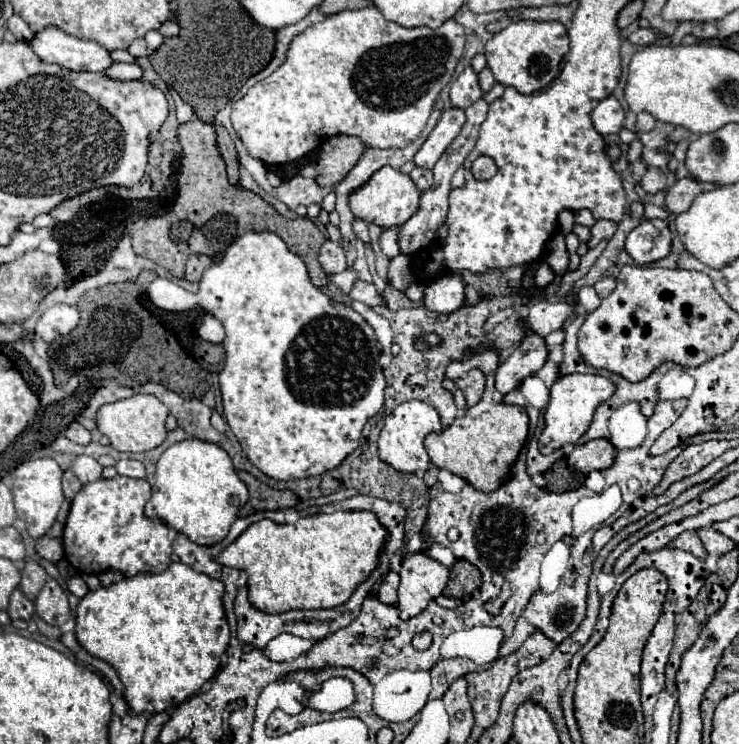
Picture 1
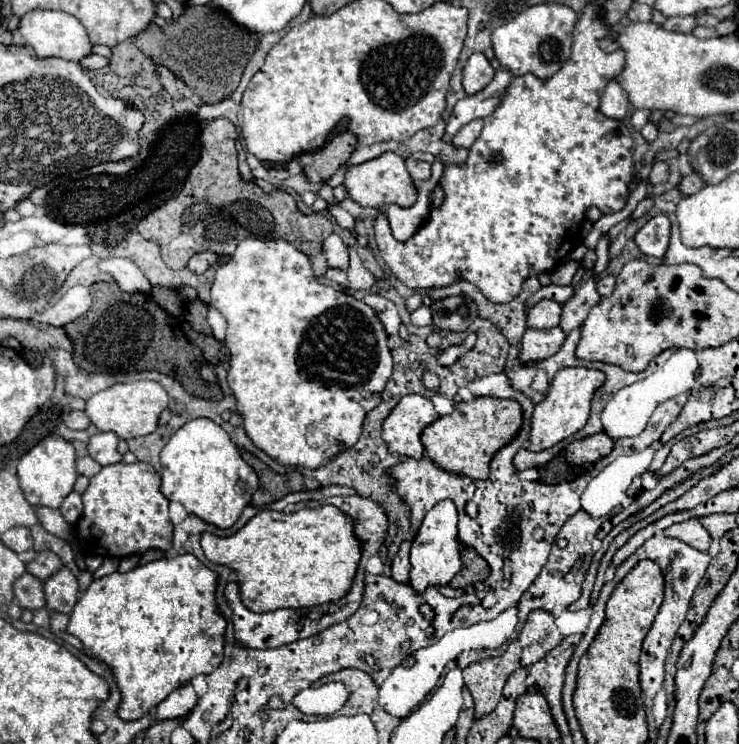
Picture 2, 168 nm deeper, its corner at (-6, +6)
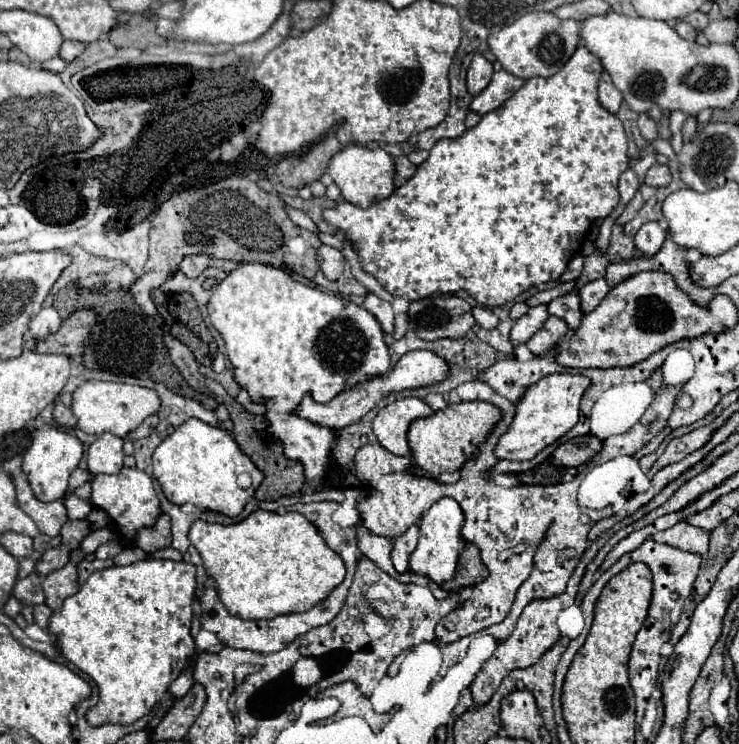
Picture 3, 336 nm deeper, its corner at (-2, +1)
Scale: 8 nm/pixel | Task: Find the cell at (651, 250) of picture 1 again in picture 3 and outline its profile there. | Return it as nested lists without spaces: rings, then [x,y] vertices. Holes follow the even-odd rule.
[[[650,221],[650,223],[644,223],[640,227],[640,231],[634,235],[634,245],[644,255],[652,257],[652,255],[656,255],[660,251],[664,239],[666,239],[664,227],[660,223],[656,223],[656,221]]]

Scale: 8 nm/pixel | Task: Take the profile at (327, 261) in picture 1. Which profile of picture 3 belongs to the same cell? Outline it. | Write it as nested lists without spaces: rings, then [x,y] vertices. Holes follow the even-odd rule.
[[[322,245],[318,249],[318,261],[320,261],[320,271],[326,275],[326,279],[336,281],[342,271],[344,271],[344,255],[328,245]]]

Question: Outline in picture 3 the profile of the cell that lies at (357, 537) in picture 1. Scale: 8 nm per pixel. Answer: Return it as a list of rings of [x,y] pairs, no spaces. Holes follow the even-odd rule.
[[[258,509],[234,525],[194,521],[188,539],[198,549],[208,575],[216,579],[220,601],[232,615],[242,619],[274,619],[286,613],[308,611],[310,607],[324,601],[344,581],[346,575],[342,557],[324,543],[318,527],[304,519],[300,513],[278,515]]]

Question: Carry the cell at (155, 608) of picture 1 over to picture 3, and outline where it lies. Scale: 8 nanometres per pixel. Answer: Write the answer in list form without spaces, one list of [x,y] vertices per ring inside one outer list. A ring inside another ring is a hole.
[[[144,559],[126,567],[94,571],[80,591],[68,597],[62,609],[50,617],[48,629],[58,637],[62,655],[90,675],[98,685],[100,703],[88,711],[88,723],[136,723],[160,703],[172,681],[192,665],[196,657],[196,643],[190,635],[190,627],[196,585],[196,567],[192,563]]]

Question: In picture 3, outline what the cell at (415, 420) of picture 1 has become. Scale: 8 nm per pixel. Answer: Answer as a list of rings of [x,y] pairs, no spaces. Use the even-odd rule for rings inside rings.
[[[402,397],[382,407],[374,419],[374,433],[384,449],[398,457],[408,457],[408,427],[412,421],[430,417],[434,411],[416,397]]]

